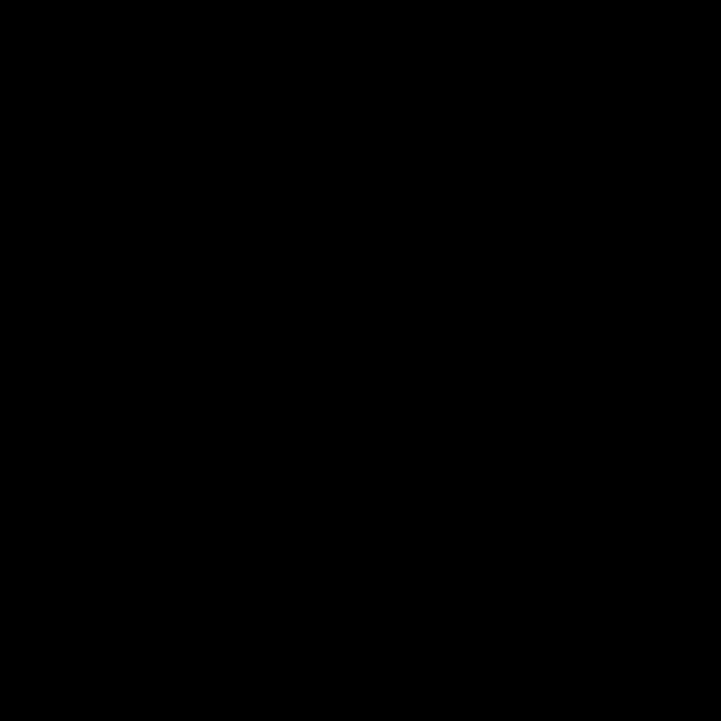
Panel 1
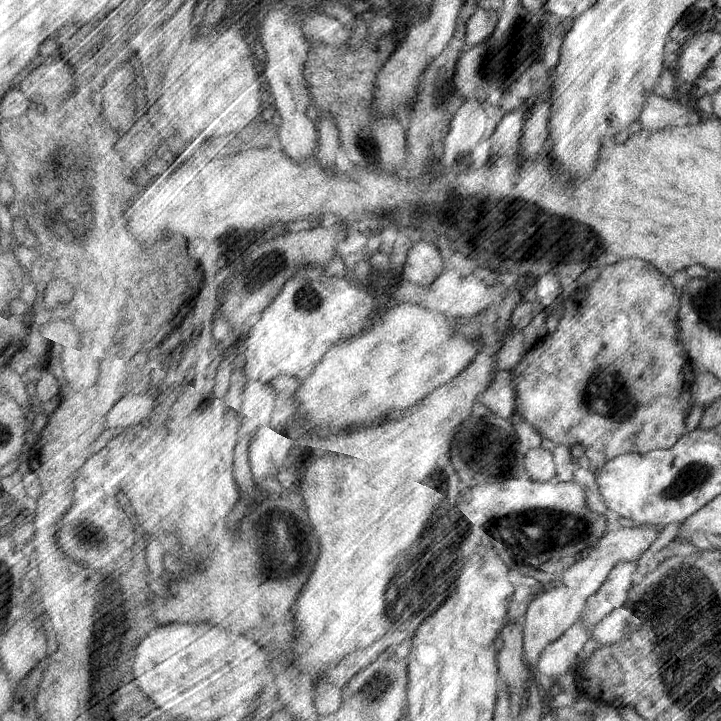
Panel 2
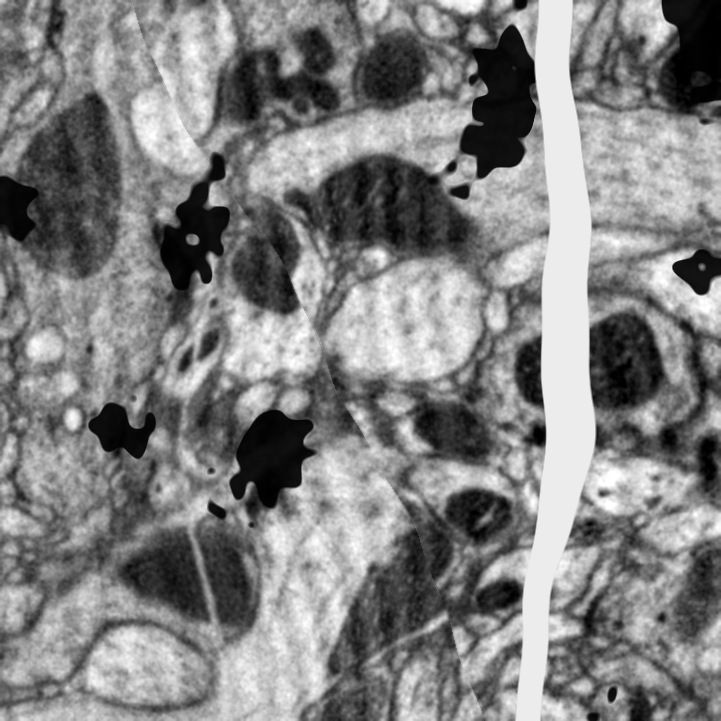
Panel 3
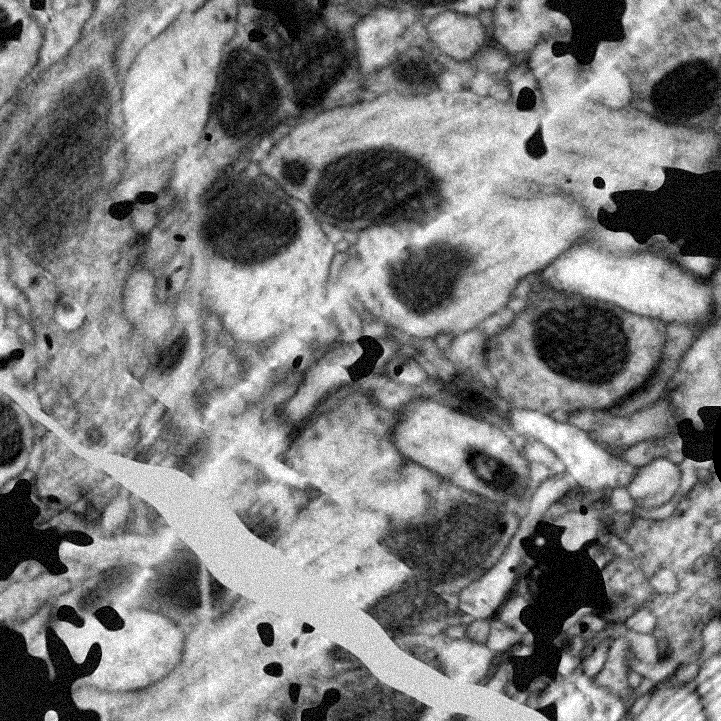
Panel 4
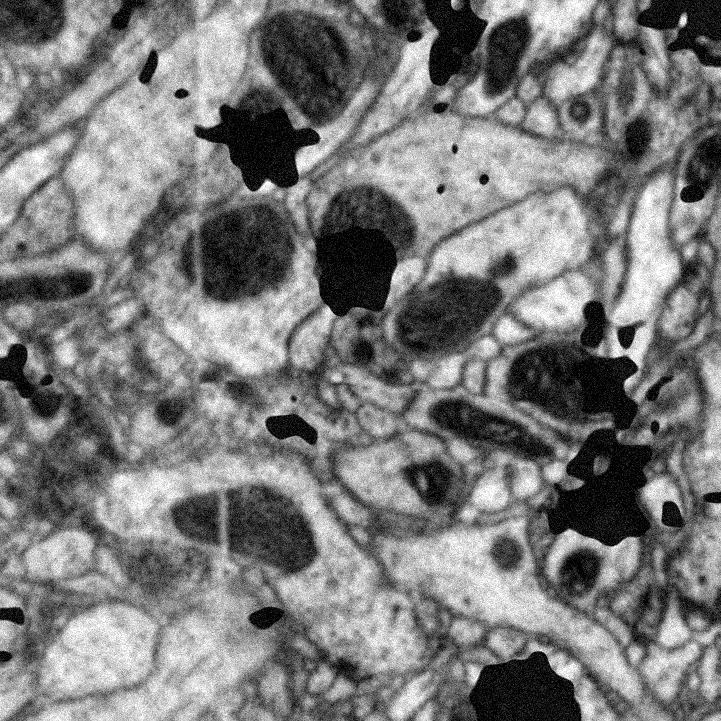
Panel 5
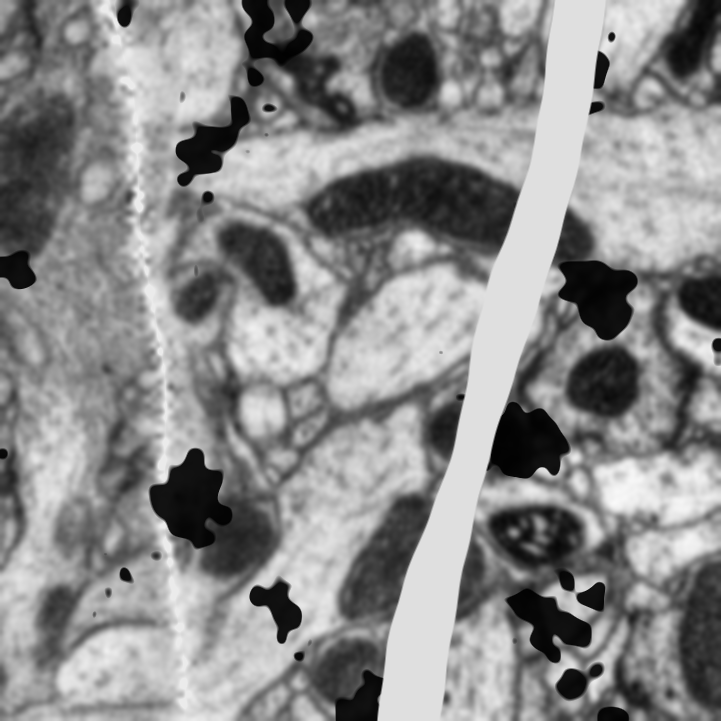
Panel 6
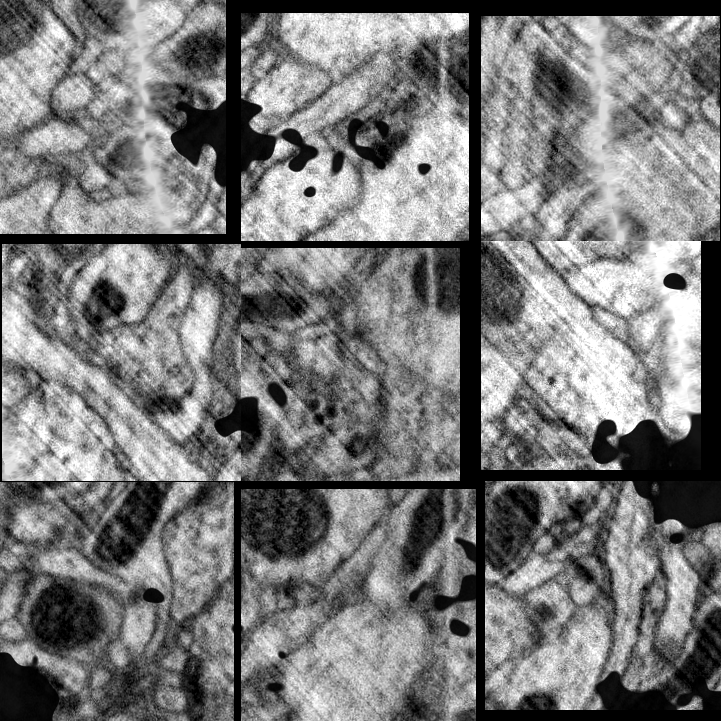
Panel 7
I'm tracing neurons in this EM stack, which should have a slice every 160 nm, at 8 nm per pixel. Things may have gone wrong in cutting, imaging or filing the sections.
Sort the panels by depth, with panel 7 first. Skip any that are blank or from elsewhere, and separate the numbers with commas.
7, 5, 4, 3, 6, 2

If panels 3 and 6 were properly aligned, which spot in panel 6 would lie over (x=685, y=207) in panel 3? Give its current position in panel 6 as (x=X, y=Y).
(x=676, y=227)

